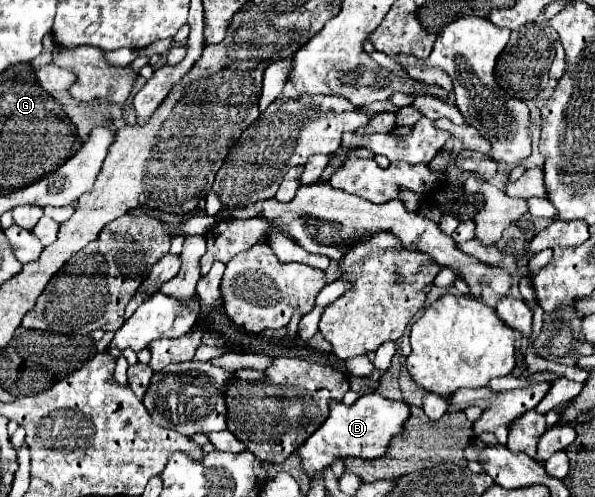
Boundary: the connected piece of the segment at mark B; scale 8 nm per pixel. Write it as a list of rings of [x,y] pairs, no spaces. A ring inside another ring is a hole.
[[[364,394],[354,406],[344,406],[342,402],[330,402],[328,420],[298,448],[300,468],[306,476],[328,470],[336,460],[344,462],[346,458],[376,460],[388,456],[390,438],[402,434],[404,422],[410,418],[410,406],[402,400],[388,400],[380,394]]]

